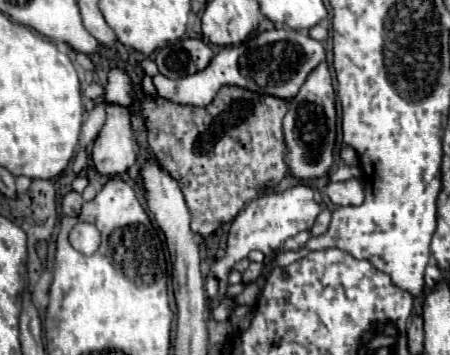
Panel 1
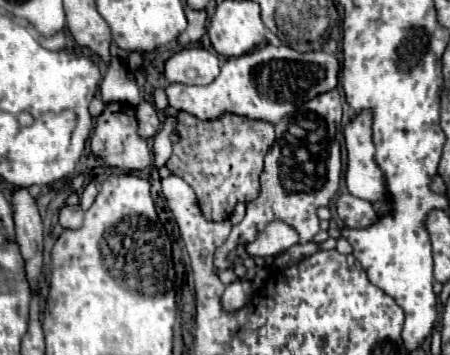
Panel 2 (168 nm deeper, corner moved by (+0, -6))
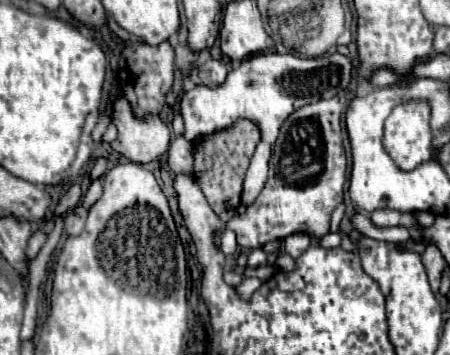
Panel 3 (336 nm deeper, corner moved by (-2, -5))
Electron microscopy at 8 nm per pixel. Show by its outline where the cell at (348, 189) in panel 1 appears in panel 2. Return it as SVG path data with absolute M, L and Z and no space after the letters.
M342 194L336 202L336 210L348 228L366 228L378 220L378 214L372 204L352 194Z

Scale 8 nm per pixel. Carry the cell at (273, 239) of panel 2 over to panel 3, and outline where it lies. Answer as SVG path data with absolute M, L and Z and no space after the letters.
M292 233L284 239L280 239L280 245L284 245L284 253L298 259L310 245L310 237L306 233Z

